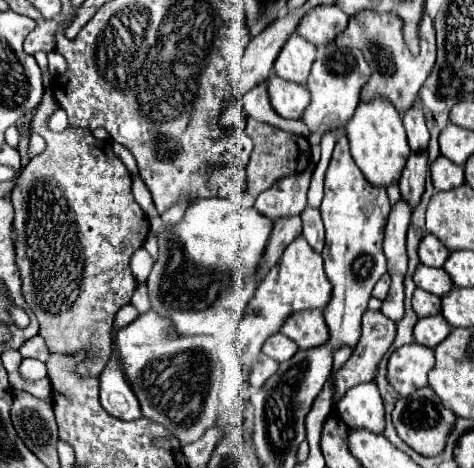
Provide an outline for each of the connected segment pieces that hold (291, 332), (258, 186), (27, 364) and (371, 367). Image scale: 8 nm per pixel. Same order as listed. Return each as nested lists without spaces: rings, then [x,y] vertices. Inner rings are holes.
[[[304,310],[292,314],[282,330],[290,340],[294,340],[300,350],[310,350],[328,342],[328,326],[324,322],[322,310]]]
[[[252,118],[246,120],[246,132],[254,140],[254,150],[252,150],[250,164],[246,168],[246,172],[248,172],[248,194],[242,198],[242,204],[252,206],[256,196],[260,192],[264,192],[266,188],[270,188],[274,182],[278,182],[280,178],[304,172],[306,166],[310,164],[310,150],[308,150],[306,144],[300,142],[302,138],[298,138],[296,134],[278,130],[274,126],[268,126],[264,122],[256,122]]]
[[[26,358],[20,364],[20,374],[28,380],[40,380],[40,378],[46,378],[46,366],[40,360]]]
[[[366,310],[364,318],[362,318],[362,334],[360,334],[360,340],[352,352],[352,356],[342,364],[340,370],[332,370],[330,378],[334,380],[334,404],[352,388],[352,386],[358,386],[358,384],[364,384],[364,382],[372,382],[374,376],[376,376],[376,370],[378,370],[378,364],[380,360],[384,358],[384,354],[388,352],[388,348],[392,346],[396,338],[396,324],[386,318],[380,310],[378,312],[372,312],[372,310]]]

